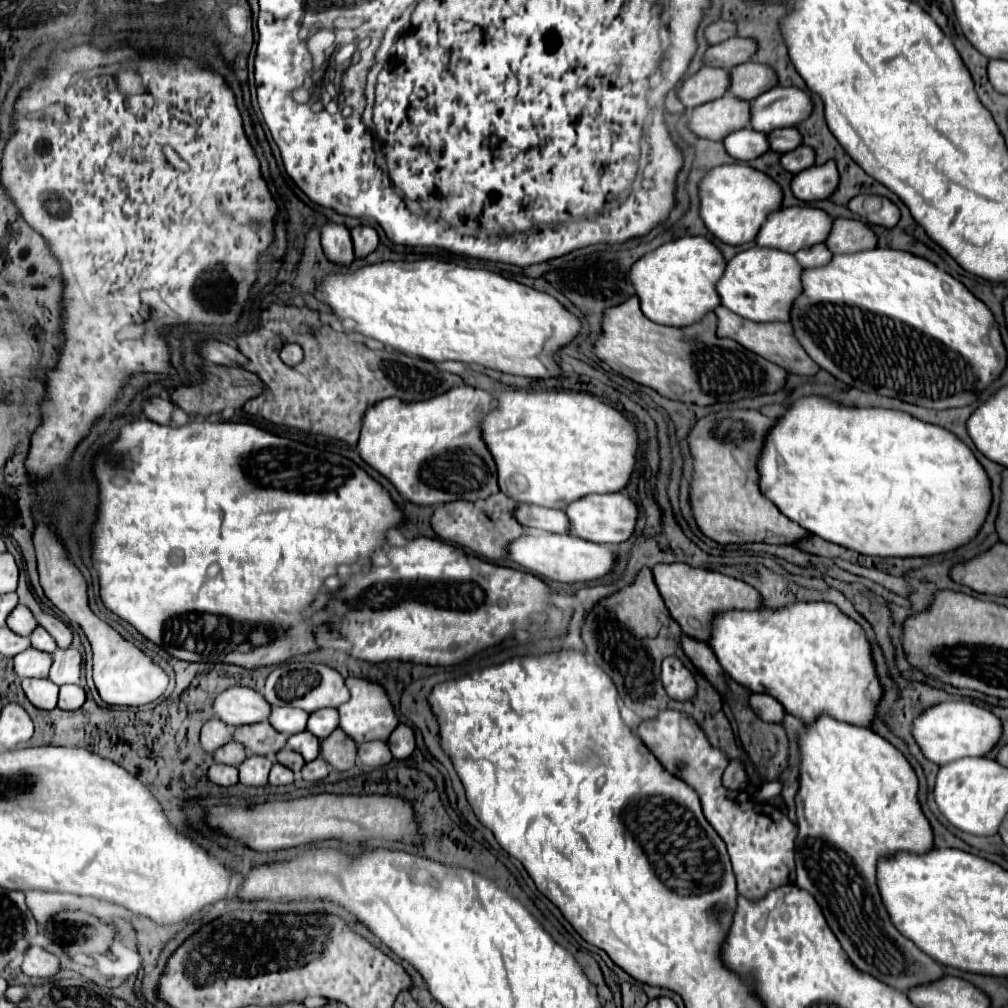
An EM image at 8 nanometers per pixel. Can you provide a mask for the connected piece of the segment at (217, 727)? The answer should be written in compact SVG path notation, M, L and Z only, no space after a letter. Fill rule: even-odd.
M212 718L210 722L206 722L202 726L200 732L200 744L204 748L204 752L214 754L218 748L222 748L224 744L228 744L232 740L232 728L226 726L224 722Z

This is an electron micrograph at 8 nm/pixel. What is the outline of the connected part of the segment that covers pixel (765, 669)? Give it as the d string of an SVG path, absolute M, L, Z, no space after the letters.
M792 602L778 610L756 608L718 612L710 622L708 646L732 680L752 692L770 694L786 708L786 712L802 722L812 722L816 714L824 712L838 720L868 728L882 696L864 630L852 618L842 614L838 606L828 602Z

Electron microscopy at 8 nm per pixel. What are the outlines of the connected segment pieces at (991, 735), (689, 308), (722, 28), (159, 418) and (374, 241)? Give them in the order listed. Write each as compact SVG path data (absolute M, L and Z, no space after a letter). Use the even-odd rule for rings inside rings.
M962 700L940 702L936 706L930 706L922 710L912 722L912 736L916 744L920 746L922 754L938 766L962 756L984 756L998 742L1000 732L1002 724L992 712Z
M684 236L658 246L654 252L642 256L630 270L630 280L640 298L640 308L646 318L656 324L688 326L700 320L706 312L720 304L716 282L724 272L724 258L720 250L704 236Z
M718 20L718 22L710 24L710 26L706 26L706 30L704 30L704 38L706 38L708 44L718 44L718 42L724 42L726 38L734 36L734 30L736 30L736 28L732 26L732 22Z
M148 398L142 402L142 412L148 420L158 424L170 424L170 414L174 410L174 404L168 398Z
M356 226L350 230L356 258L364 258L378 246L378 234L372 226Z

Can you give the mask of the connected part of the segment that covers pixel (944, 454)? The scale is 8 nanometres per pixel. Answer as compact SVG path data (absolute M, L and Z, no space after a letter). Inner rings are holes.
M804 396L796 400L786 414L782 414L776 424L768 430L766 440L762 450L758 452L758 488L764 498L774 502L774 506L792 522L798 522L804 530L808 530L814 536L820 536L828 542L834 542L838 546L856 550L860 554L868 556L932 556L940 552L954 550L962 544L966 544L982 526L988 508L990 508L990 482L980 466L980 462L974 458L970 448L960 442L952 432L926 424L908 412L902 410L890 410L890 408L856 408L856 406L846 406L838 400L824 398L824 396Z

